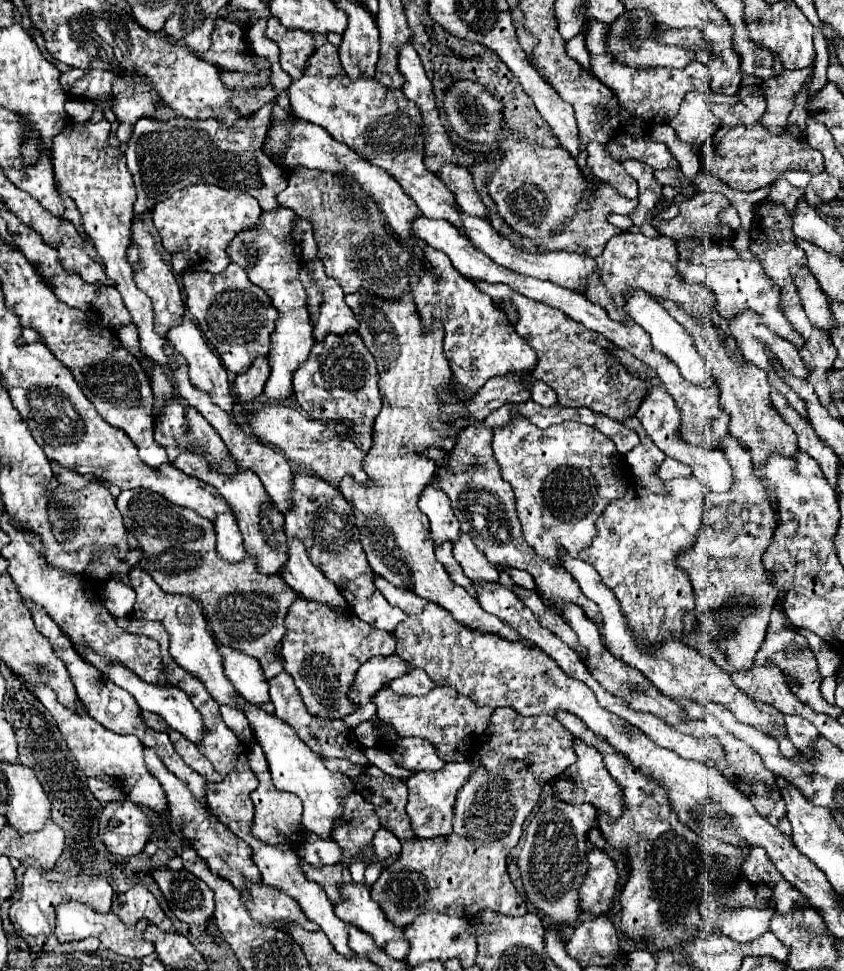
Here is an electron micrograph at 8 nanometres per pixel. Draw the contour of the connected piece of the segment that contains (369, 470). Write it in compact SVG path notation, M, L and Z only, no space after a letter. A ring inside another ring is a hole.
M358 290L356 294L346 296L346 304L352 308L360 324L358 332L362 334L368 350L376 356L380 372L378 386L382 394L382 410L374 422L374 444L364 458L364 470L376 484L364 486L348 478L340 484L340 492L356 508L356 526L360 528L362 548L372 570L382 578L388 578L394 586L406 586L414 594L446 608L456 622L472 630L490 632L510 642L524 642L534 648L534 642L520 638L508 622L502 622L502 618L482 610L474 596L452 582L444 566L434 558L434 546L428 538L430 524L426 524L426 516L418 508L418 496L436 471L435 462L421 457L419 453L430 447L450 452L456 444L457 433L464 425L482 422L492 410L506 402L526 402L530 394L522 386L524 378L510 374L488 380L476 394L472 394L472 398L464 396L466 416L442 422L440 416L444 406L438 398L438 388L454 392L464 390L464 386L452 386L452 372L448 370L448 360L442 354L442 322L434 320L430 330L426 330L410 290L404 290L396 300L376 298L366 290Z

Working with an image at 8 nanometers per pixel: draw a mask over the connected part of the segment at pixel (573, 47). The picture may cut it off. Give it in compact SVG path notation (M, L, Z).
M580 32L574 40L568 42L568 56L574 56L574 60L576 60L584 70L590 70L590 72L592 72L592 68L590 68L590 54L586 52L586 44L584 44L582 32Z

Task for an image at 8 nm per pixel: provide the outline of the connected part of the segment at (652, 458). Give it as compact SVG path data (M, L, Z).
M636 416L632 418L626 418L622 422L624 426L632 428L634 432L638 432L640 436L640 444L636 448L632 448L632 452L626 454L626 462L632 466L634 474L636 474L636 482L644 488L648 488L650 492L652 490L662 490L662 480L656 478L656 468L664 462L664 454L662 450L648 438L648 434L644 434L644 430L640 428L640 420Z

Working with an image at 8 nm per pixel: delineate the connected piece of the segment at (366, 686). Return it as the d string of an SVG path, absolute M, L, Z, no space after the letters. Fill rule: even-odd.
M376 656L368 662L364 662L360 666L360 670L356 672L354 686L348 692L348 698L358 708L354 710L354 714L348 714L342 718L346 722L346 726L354 728L356 724L372 720L376 716L376 704L372 702L372 696L382 686L390 684L390 680L402 676L406 670L408 668L400 656L388 656L388 658Z

